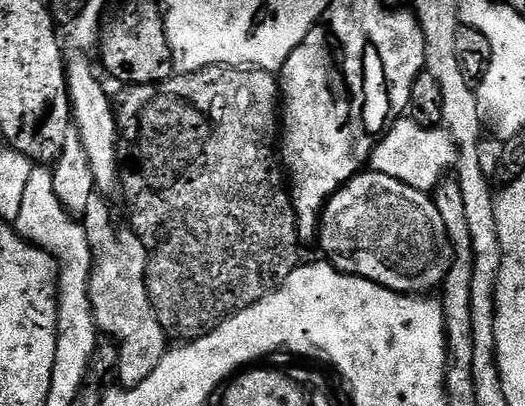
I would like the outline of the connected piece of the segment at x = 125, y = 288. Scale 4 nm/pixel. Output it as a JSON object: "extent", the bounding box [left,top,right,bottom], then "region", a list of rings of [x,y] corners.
{"extent":[81,196,169,388],"region":[[[92,196],[87,211],[81,215],[83,230],[87,233],[91,249],[91,279],[89,300],[93,308],[95,325],[100,335],[114,340],[119,345],[120,387],[130,388],[141,384],[161,364],[169,349],[169,339],[161,328],[147,291],[147,253],[145,244],[130,228],[118,230],[115,214],[103,196]]]}

